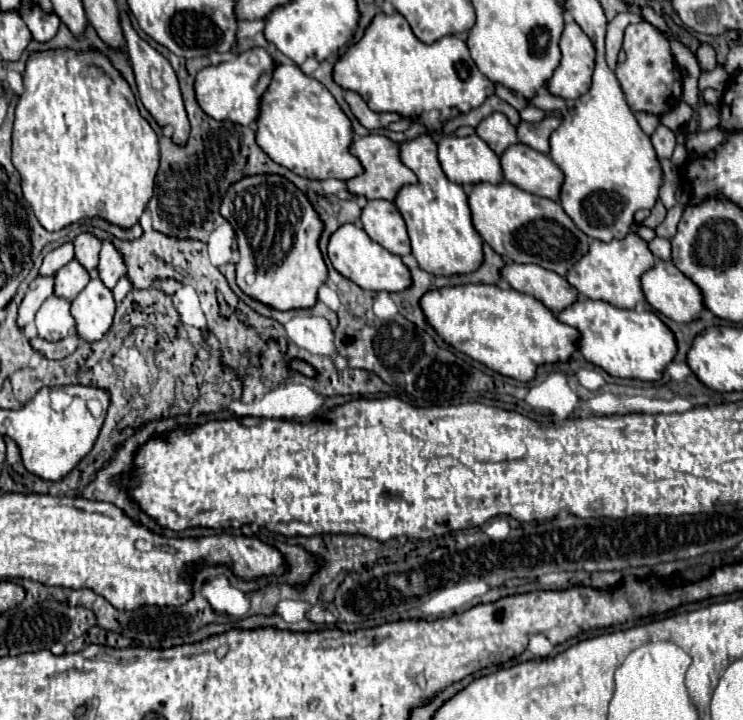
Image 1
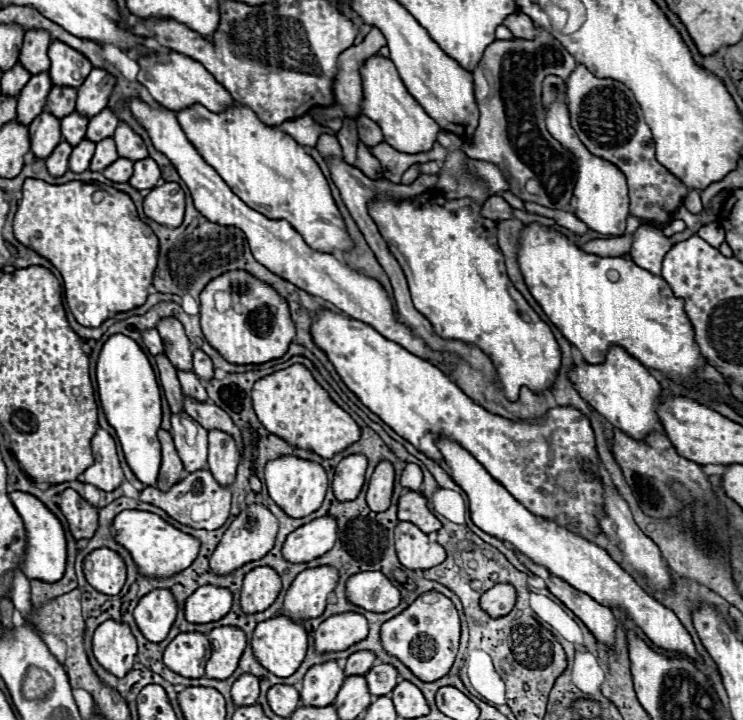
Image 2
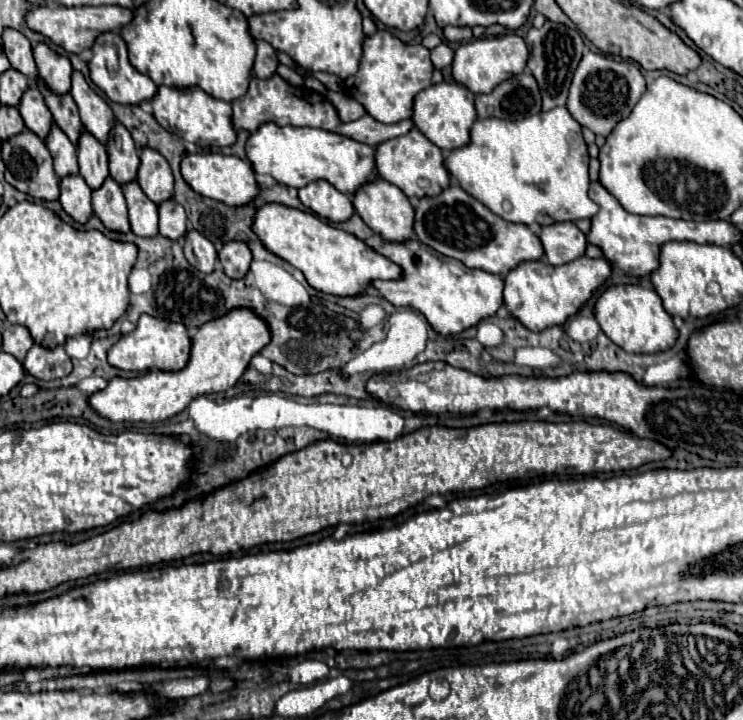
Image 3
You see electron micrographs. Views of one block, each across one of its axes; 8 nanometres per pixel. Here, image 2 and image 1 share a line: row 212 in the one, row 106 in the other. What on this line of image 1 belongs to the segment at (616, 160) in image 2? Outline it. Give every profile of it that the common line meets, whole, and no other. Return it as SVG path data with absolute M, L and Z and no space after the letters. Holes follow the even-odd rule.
M648 22L630 24L624 34L624 52L626 62L616 66L616 78L624 90L626 102L634 112L650 112L656 116L666 114L678 104L682 94L680 68L670 52L668 40Z

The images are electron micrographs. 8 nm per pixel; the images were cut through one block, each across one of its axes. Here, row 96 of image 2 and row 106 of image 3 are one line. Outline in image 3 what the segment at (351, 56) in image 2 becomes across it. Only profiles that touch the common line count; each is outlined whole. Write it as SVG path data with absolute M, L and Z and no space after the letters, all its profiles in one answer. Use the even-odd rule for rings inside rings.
M328 92L326 98L334 104L334 108L338 110L338 116L340 116L342 122L352 122L352 120L358 120L366 114L362 104L358 104L356 100L352 100L350 96L346 96L342 92Z

